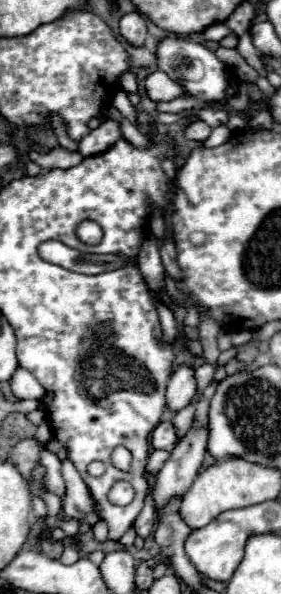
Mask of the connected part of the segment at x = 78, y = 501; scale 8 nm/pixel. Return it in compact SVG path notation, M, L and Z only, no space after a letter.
M66 459L62 463L62 475L66 481L66 495L64 495L64 513L70 519L76 519L84 525L84 513L90 519L90 523L96 523L100 519L100 509L96 501L92 499L90 491L84 491L84 479L80 473L72 467L72 463Z

